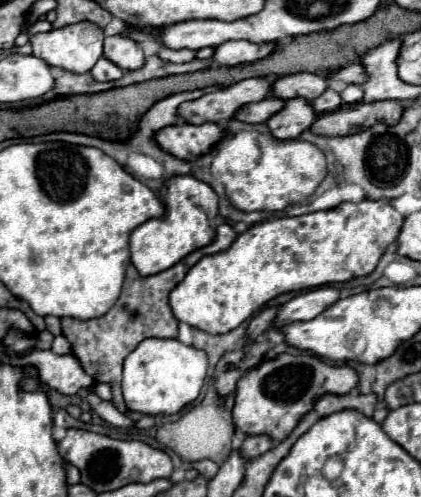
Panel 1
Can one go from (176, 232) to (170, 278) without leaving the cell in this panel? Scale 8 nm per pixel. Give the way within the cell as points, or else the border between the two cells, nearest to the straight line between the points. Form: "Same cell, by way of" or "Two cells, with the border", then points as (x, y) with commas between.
Two cells, with the border (131, 264), (143, 276), (155, 275), (166, 271), (166, 269), (170, 269), (170, 267), (182, 261), (190, 253), (210, 245), (215, 239), (216, 225)

